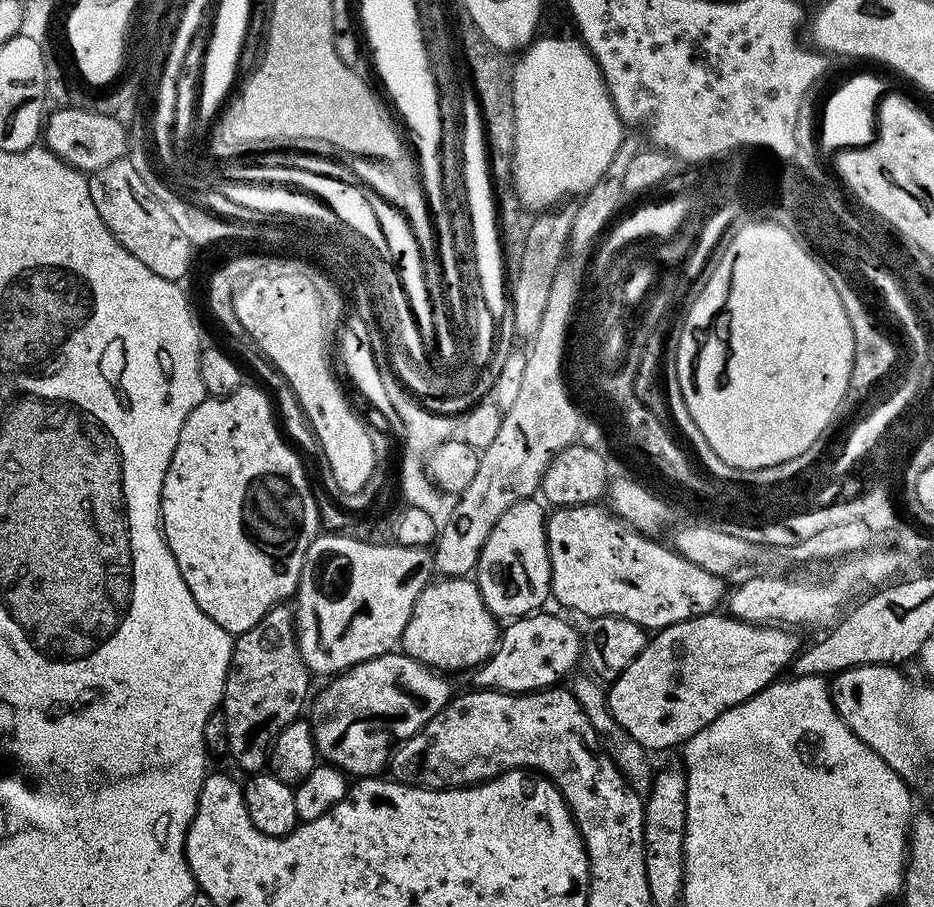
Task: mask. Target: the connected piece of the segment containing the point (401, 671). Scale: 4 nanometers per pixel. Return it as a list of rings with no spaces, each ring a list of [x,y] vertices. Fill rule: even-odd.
[[[393,650],[378,658],[354,665],[346,672],[329,679],[316,700],[316,720],[312,732],[316,736],[317,753],[333,768],[352,778],[367,778],[383,773],[390,757],[398,744],[403,744],[414,733],[420,732],[426,722],[448,705],[454,695],[454,689],[448,685],[449,677],[414,658],[405,656],[403,651]]]

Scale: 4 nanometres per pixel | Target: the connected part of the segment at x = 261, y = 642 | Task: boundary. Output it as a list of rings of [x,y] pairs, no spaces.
[[[287,603],[276,604],[250,630],[239,633],[232,646],[232,661],[224,683],[222,715],[226,718],[228,731],[228,752],[236,759],[244,774],[256,774],[269,763],[272,746],[278,734],[290,726],[290,722],[301,719],[304,703],[308,700],[308,679],[310,673],[304,664],[296,641],[294,612]]]

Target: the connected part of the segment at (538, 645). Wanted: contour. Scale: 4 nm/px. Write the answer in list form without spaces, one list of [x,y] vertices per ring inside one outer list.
[[[541,610],[509,624],[512,625],[501,631],[496,653],[471,673],[477,689],[517,694],[539,692],[559,685],[563,676],[571,677],[577,671],[576,663],[582,660],[582,636],[570,621]]]

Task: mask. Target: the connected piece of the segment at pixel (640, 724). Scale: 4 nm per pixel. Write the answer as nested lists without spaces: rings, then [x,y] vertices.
[[[709,614],[707,616],[695,616],[686,622],[678,622],[672,624],[668,628],[661,628],[649,639],[647,646],[642,650],[642,654],[638,654],[638,658],[634,658],[634,662],[630,662],[630,666],[626,666],[626,670],[622,670],[622,674],[611,681],[610,687],[607,689],[608,705],[614,714],[617,722],[631,734],[643,748],[655,750],[655,748],[676,748],[687,745],[688,740],[694,734],[698,734],[698,730],[702,730],[706,726],[710,726],[710,722],[714,722],[726,710],[730,710],[734,706],[738,706],[742,702],[746,702],[752,696],[758,695],[769,684],[775,684],[781,679],[780,672],[789,667],[795,660],[797,652],[801,651],[802,643],[795,636],[795,631],[789,630],[784,626],[773,626],[768,622],[749,622],[746,620],[737,620],[731,614]]]

